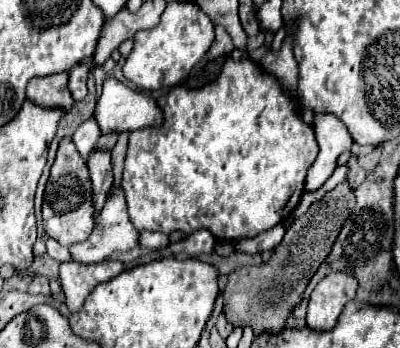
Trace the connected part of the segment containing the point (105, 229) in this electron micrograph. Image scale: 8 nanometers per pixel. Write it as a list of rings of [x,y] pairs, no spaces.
[[[113,188],[109,192],[107,202],[97,220],[99,222],[87,240],[69,246],[73,260],[83,264],[101,262],[111,258],[113,252],[125,252],[139,246],[137,244],[139,234],[129,220],[129,212],[121,188]]]

